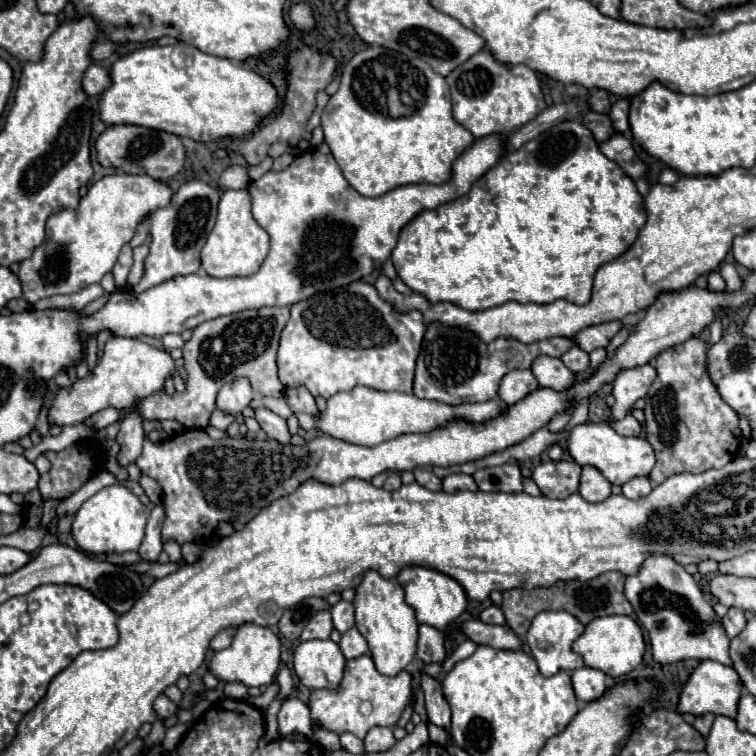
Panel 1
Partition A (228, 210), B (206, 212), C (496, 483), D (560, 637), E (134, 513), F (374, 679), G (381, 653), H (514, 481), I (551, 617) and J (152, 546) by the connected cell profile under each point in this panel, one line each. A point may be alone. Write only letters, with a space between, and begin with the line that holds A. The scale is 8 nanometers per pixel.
A
B
C H
D I
E
F
G
J

